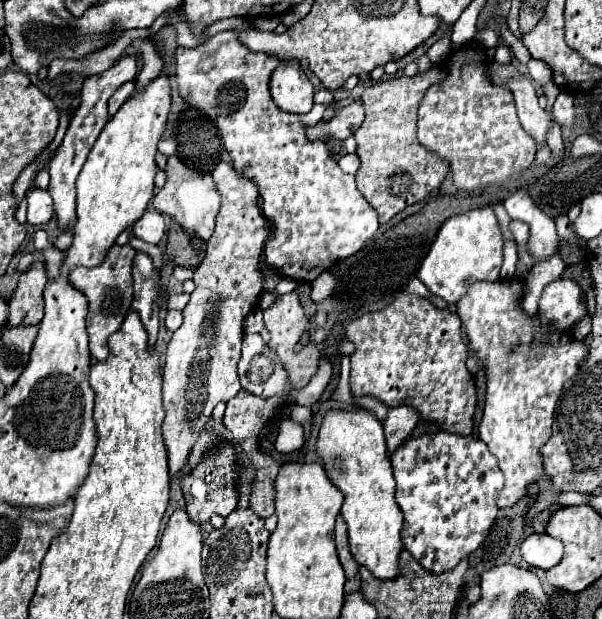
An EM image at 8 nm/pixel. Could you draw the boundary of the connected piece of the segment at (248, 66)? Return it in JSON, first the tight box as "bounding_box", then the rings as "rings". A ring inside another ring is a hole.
{"bounding_box":[175,32,377,282],"rings":[[[219,32],[195,48],[179,46],[175,54],[175,76],[181,98],[213,120],[237,172],[253,180],[259,188],[259,196],[263,198],[263,214],[273,224],[271,240],[265,246],[265,266],[295,282],[313,282],[321,272],[357,254],[365,246],[365,242],[377,232],[377,212],[357,190],[355,176],[345,174],[339,164],[331,160],[321,140],[311,142],[305,134],[307,126],[313,126],[321,120],[328,105],[314,104],[309,114],[301,116],[287,114],[275,106],[269,92],[269,78],[279,62],[281,60],[269,52],[251,52],[249,48],[245,48],[235,32]]]}

